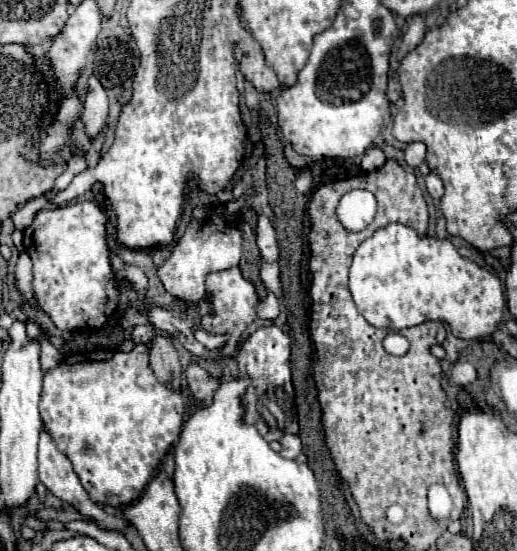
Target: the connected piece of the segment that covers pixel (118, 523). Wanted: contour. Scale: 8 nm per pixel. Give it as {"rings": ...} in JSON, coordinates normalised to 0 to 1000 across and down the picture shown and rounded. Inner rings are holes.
{"rings":[[[81,786],[77,789],[77,815],[74,815],[74,855],[77,855],[77,873],[89,880],[89,887],[101,895],[101,898],[108,898],[112,906],[120,906],[120,909],[128,909],[128,913],[135,913],[143,924],[151,924],[162,938],[170,938],[174,946],[182,946],[193,960],[205,960],[205,964],[228,964],[228,967],[244,967],[244,960],[248,960],[248,946],[244,942],[236,942],[236,938],[221,938],[221,935],[209,935],[209,931],[201,931],[186,913],[178,913],[174,909],[174,902],[170,902],[170,895],[166,895],[166,887],[159,884],[159,877],[155,877],[155,869],[147,866],[147,858],[143,858],[143,851],[139,851],[139,840],[132,837],[132,829],[124,826],[124,822],[116,822],[112,815],[108,815],[108,808],[101,804],[101,797],[97,797],[97,789],[93,786]]]}

